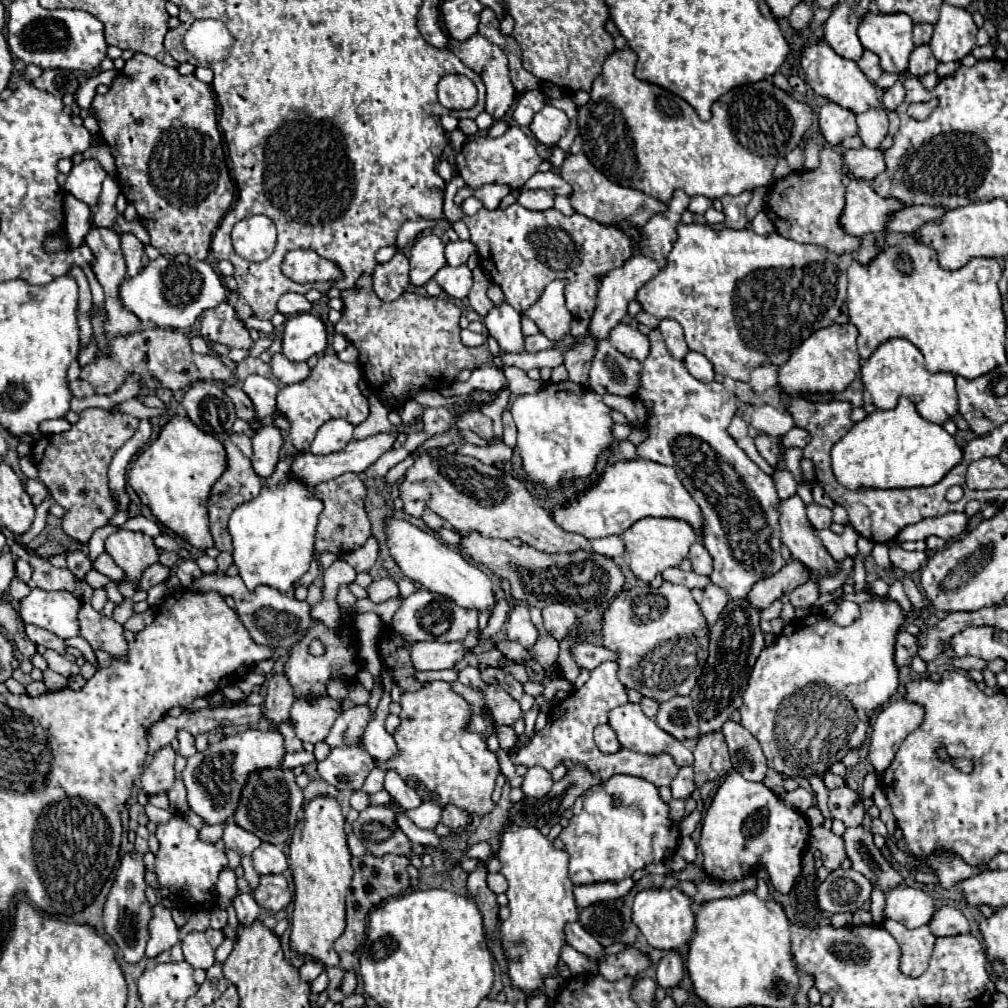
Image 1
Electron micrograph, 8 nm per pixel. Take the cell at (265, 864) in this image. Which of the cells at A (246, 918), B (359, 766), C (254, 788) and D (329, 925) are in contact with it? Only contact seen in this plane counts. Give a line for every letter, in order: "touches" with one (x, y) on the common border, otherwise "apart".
A: apart
B: apart
C: touches (272, 843)
D: touches (287, 861)

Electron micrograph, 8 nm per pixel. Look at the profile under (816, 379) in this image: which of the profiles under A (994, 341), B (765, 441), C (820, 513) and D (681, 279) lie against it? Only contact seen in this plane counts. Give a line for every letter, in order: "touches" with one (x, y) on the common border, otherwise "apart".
A: touches (856, 339)
B: apart
C: apart
D: touches (804, 340)

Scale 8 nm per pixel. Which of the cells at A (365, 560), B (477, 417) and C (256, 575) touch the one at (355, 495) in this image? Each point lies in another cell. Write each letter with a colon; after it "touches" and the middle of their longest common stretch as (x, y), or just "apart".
A: touches (360, 546)
B: apart
C: touches (318, 518)

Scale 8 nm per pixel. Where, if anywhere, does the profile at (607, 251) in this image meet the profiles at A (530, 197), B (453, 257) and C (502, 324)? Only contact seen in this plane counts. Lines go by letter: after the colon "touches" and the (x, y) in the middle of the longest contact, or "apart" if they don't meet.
A: touches (531, 209)
B: touches (474, 245)
C: touches (512, 306)

